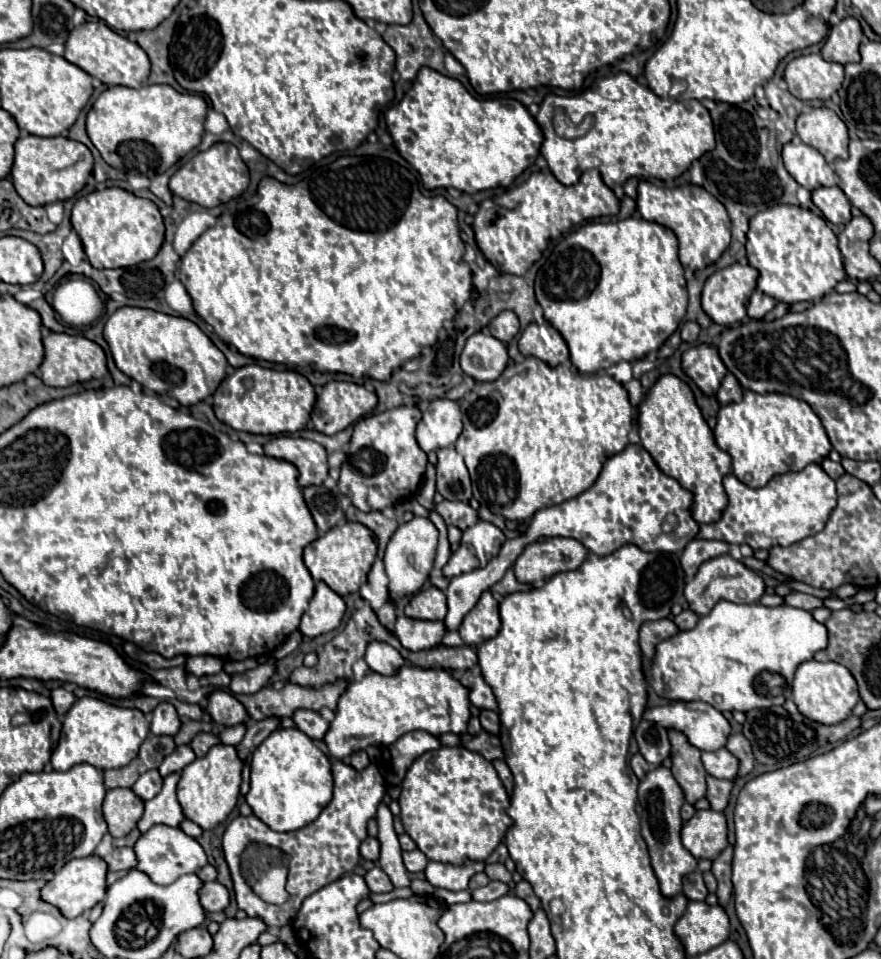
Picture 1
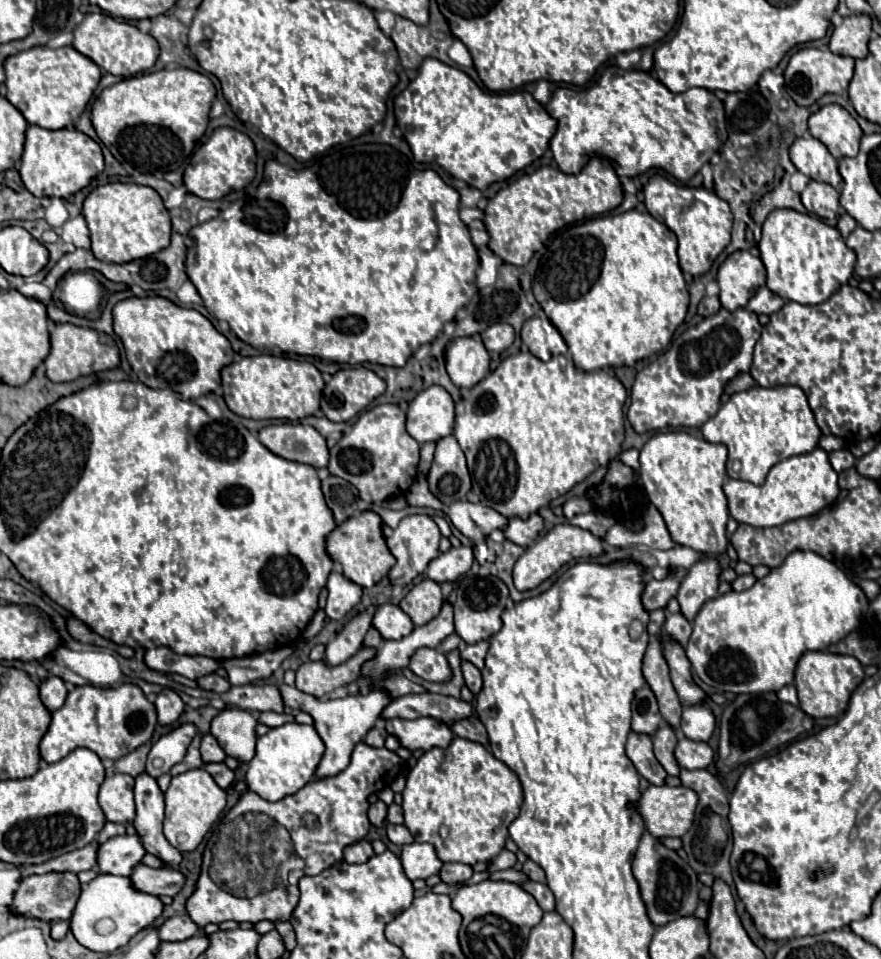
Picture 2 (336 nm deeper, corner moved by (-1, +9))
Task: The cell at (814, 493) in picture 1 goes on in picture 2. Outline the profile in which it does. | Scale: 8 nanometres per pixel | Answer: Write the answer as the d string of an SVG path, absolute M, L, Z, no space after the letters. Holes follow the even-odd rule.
M816 447L810 453L788 457L776 463L770 469L764 485L754 485L740 479L728 479L724 483L724 493L728 499L730 515L738 523L746 523L752 527L776 527L788 521L810 517L826 509L828 505L834 503L840 489L838 489L838 475L828 461L828 453Z

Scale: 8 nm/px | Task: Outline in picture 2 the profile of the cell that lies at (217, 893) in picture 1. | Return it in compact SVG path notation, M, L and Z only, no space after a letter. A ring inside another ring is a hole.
M140 865L138 869L134 869L130 879L134 881L136 889L154 893L158 897L162 895L174 897L186 883L184 875L178 869L152 869L148 865Z

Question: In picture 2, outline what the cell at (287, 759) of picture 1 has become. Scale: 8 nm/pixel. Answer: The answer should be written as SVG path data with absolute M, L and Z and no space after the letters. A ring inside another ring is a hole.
M284 723L270 729L256 741L256 755L248 763L246 783L250 791L258 793L266 801L280 801L298 793L316 773L316 767L324 755L324 743L312 725Z

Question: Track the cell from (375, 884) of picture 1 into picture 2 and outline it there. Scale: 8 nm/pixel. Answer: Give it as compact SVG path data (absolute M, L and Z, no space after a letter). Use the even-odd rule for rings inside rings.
M362 839L362 841L346 847L344 861L346 861L346 863L366 863L372 855L374 855L372 845L370 845L366 839Z

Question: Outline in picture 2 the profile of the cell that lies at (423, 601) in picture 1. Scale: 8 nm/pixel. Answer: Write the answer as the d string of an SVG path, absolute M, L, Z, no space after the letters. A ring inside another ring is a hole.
M424 579L412 587L412 591L400 601L402 611L414 621L414 625L426 625L442 609L444 597L440 585L432 579Z

